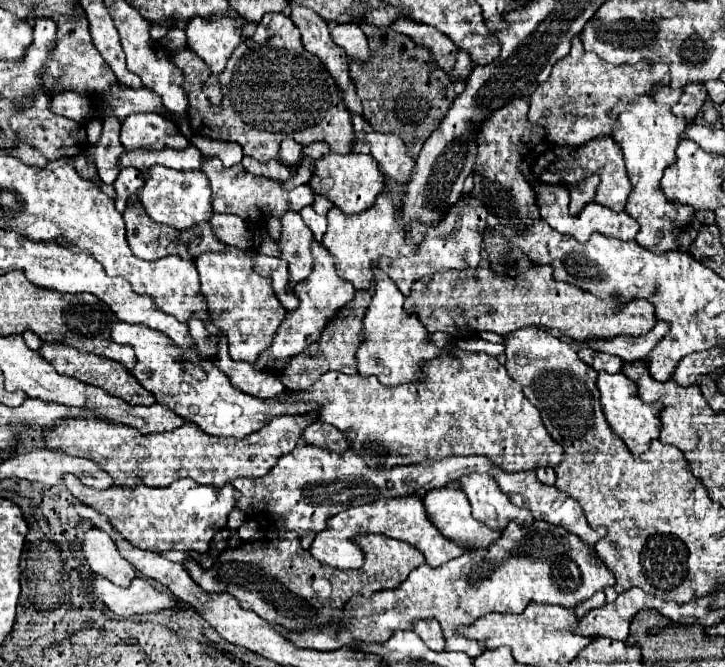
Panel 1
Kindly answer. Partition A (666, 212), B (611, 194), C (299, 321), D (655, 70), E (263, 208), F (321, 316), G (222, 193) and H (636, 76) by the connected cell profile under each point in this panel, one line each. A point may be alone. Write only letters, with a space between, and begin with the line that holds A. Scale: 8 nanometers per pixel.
A
B
C F
D H
E G

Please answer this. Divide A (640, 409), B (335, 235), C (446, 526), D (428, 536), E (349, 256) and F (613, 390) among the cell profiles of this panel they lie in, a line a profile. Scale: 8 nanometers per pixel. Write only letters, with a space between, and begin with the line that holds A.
A F
B E
C
D

